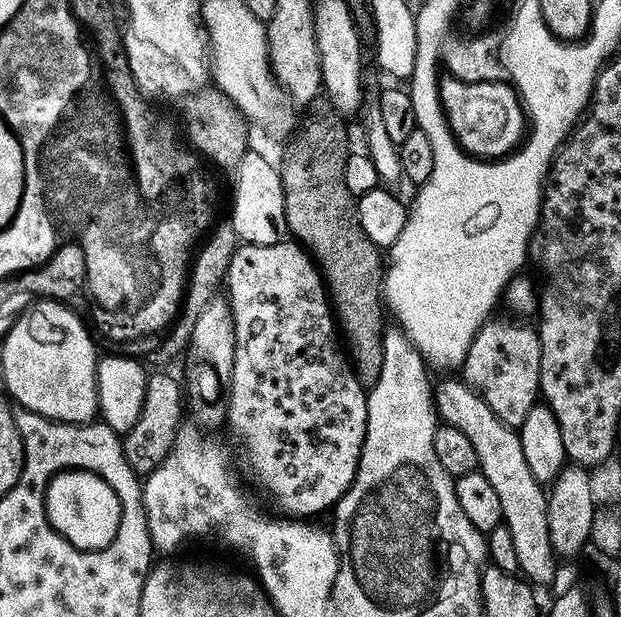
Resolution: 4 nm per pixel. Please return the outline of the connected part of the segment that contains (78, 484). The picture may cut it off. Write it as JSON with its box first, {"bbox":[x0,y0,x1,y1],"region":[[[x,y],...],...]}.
{"bbox":[44,468,121,549],"region":[[[54,468],[54,480],[47,487],[44,504],[52,528],[76,548],[102,549],[117,536],[121,514],[118,498],[106,482],[96,480],[90,474]]]}

